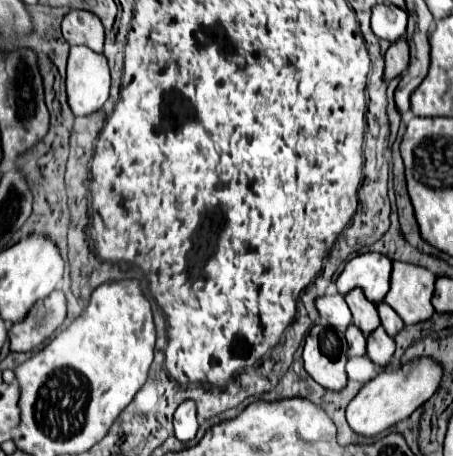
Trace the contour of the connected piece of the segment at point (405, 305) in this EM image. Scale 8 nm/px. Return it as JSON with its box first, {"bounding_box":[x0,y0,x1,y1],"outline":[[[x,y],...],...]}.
{"bounding_box":[385,261,435,325],"outline":[[[393,261],[391,271],[391,289],[385,301],[399,313],[405,325],[413,325],[425,321],[433,315],[433,289],[435,275],[419,265],[411,265],[405,261]]]}

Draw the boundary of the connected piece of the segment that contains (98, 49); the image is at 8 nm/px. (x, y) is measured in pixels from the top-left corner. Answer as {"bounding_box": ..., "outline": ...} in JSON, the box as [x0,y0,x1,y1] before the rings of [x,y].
{"bounding_box":[63,11,103,53],"outline":[[[69,11],[63,19],[63,37],[69,45],[85,45],[95,53],[103,53],[103,25],[89,11]]]}

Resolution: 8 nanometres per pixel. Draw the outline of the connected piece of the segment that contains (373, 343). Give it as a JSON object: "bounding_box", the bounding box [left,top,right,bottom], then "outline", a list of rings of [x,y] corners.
{"bounding_box":[367,327,395,367],"outline":[[[379,327],[379,329],[375,329],[375,333],[367,335],[367,357],[373,363],[385,367],[393,355],[393,351],[395,351],[395,341],[385,333],[383,327]]]}

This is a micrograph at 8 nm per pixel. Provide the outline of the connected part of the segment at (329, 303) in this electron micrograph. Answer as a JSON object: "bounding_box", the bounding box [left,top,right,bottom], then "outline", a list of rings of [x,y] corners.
{"bounding_box":[315,293,351,331],"outline":[[[335,293],[335,295],[323,295],[315,299],[315,307],[319,311],[321,317],[327,319],[329,325],[345,331],[347,325],[351,323],[351,311],[343,299],[343,295]]]}

